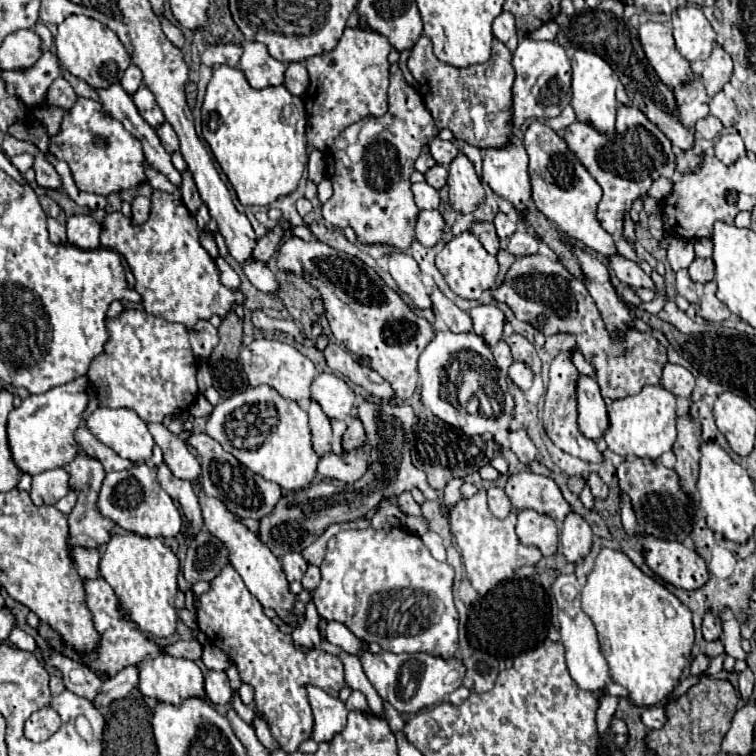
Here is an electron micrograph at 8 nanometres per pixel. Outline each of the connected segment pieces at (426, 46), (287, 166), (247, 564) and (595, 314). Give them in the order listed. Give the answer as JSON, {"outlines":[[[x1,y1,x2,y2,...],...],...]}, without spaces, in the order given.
{"outlines":[[[421,35,419,41,413,45,409,59,407,59,407,67,411,71,411,75,415,77,417,89,425,101,425,107,431,111,431,115,437,119,437,125,441,129,451,129,455,139,463,139,479,149,501,149,505,145,511,143,513,137,513,121,511,121,511,113,513,113,513,81,515,81,515,71,511,67,511,51,501,43,501,41,493,41,493,51,491,51,491,61,483,63,483,65,469,65,469,67,451,67,443,61,439,61,433,55,431,49,431,39,427,35]],[[219,65,213,69,213,77,207,85,205,101,201,107,201,119,203,119,203,137,209,143,223,173,227,175,231,187,235,189,241,205,269,205,275,199,285,197,297,189,297,183,308,163,305,135,307,113,303,101,291,95,283,85,257,91,249,85,241,69]],[[197,491,197,497,199,497,199,503,201,503,201,511,203,511,203,521,205,521,205,527,211,535,215,535,217,539,221,539,221,543,225,543,227,551,229,551,229,563,235,567,235,571,241,575,241,579,245,581,247,589,251,591,251,595,257,597,257,601,263,605,263,607,271,607,277,611,277,615,283,619,283,621,295,621,295,617,289,613,291,607,293,607,293,601,295,597,291,595,289,587,287,587,287,577,281,569,281,563,279,559,269,551,269,547,265,547,265,543,261,543,259,535,249,531,245,527,245,523,241,521,241,517,233,515,225,503,221,503,221,499,213,499,209,495,205,495,205,491]],[[545,255,519,257,507,271,503,285,493,291,493,297,495,301,505,301,519,321,539,325,537,319,545,317,545,335,575,335,577,349,597,373,603,399,623,399,627,395,637,395,643,385,659,383,667,363,667,349,651,333,637,331,635,327,625,333,609,333,583,281,573,277,561,261,551,261]]]}

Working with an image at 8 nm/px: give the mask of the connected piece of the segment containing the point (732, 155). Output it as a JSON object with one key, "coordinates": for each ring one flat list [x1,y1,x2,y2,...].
{"coordinates":[[721,135,715,143,715,157,725,165,735,163,739,157,745,155,745,145,739,135]]}

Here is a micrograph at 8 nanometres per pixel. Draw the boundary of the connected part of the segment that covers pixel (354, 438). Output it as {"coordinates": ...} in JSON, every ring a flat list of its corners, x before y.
{"coordinates":[[353,419,353,421,349,423,345,435,343,435,343,447,345,447,345,449,351,449,351,447,361,445,363,441,365,441,365,429,363,429,363,425,361,425,359,419]]}

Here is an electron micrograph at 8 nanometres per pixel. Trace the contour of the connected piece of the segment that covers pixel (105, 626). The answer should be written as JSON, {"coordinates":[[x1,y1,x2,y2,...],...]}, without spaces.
{"coordinates":[[103,577,87,579,83,581,83,587,85,587,85,605,91,611,93,625,99,633,97,647,89,653,83,653,83,661,89,669,107,677,115,677,121,669,135,665,139,669,139,685,137,685,139,691,145,697,153,697,157,701,173,705,179,705,187,697,205,697,201,669,189,659,177,659,167,655,161,645,157,645,145,633,141,633,139,627,127,619,125,611,119,609,119,597,109,587,109,583,105,583]]}

